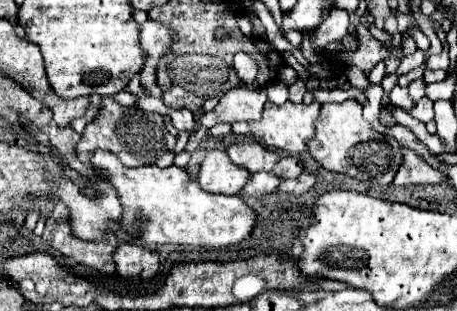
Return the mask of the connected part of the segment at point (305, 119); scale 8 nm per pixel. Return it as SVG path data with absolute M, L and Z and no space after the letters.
M286 101L284 105L274 105L274 103L266 103L264 107L264 115L260 121L254 123L246 123L246 131L244 135L252 135L258 141L262 141L266 147L278 147L288 151L290 155L300 155L306 151L306 139L310 139L314 135L314 123L316 117L320 113L320 103L310 103L310 105L296 105L292 101Z

